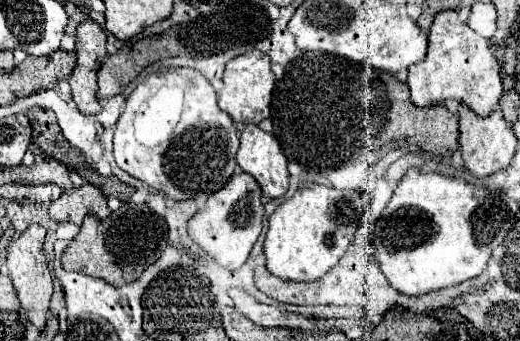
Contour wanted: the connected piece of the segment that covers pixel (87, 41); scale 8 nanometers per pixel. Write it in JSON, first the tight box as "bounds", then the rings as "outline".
{"bounds":[69,19,107,115],"outline":[[[91,19],[77,27],[77,65],[69,77],[73,99],[81,113],[97,115],[101,113],[101,103],[97,99],[97,71],[107,59],[107,35]]]}

